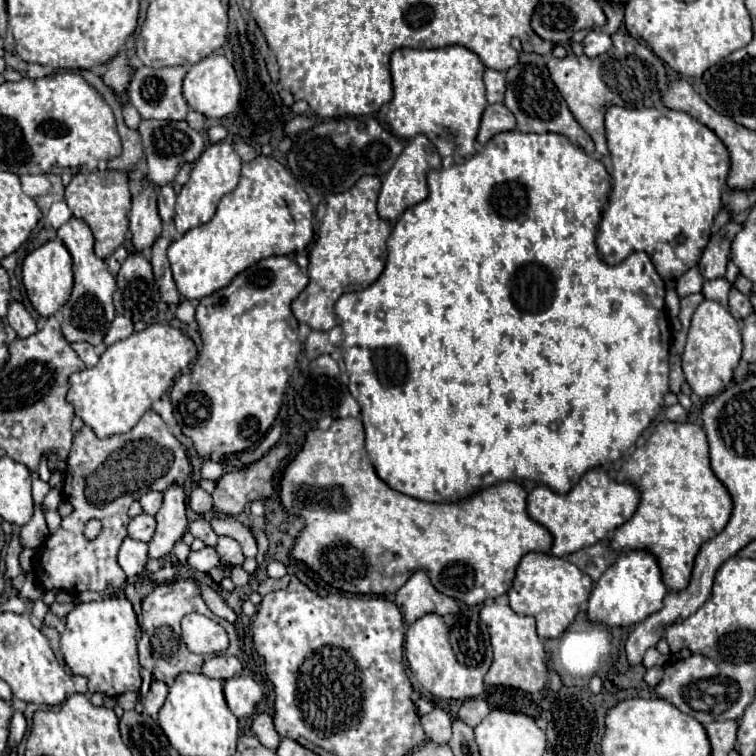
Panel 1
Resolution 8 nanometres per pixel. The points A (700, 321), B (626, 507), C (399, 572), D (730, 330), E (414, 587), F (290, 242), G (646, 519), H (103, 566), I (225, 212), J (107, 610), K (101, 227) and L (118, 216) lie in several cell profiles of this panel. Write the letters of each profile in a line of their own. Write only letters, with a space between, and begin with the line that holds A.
A D
B
C
E
F I
G
H
J
K L

